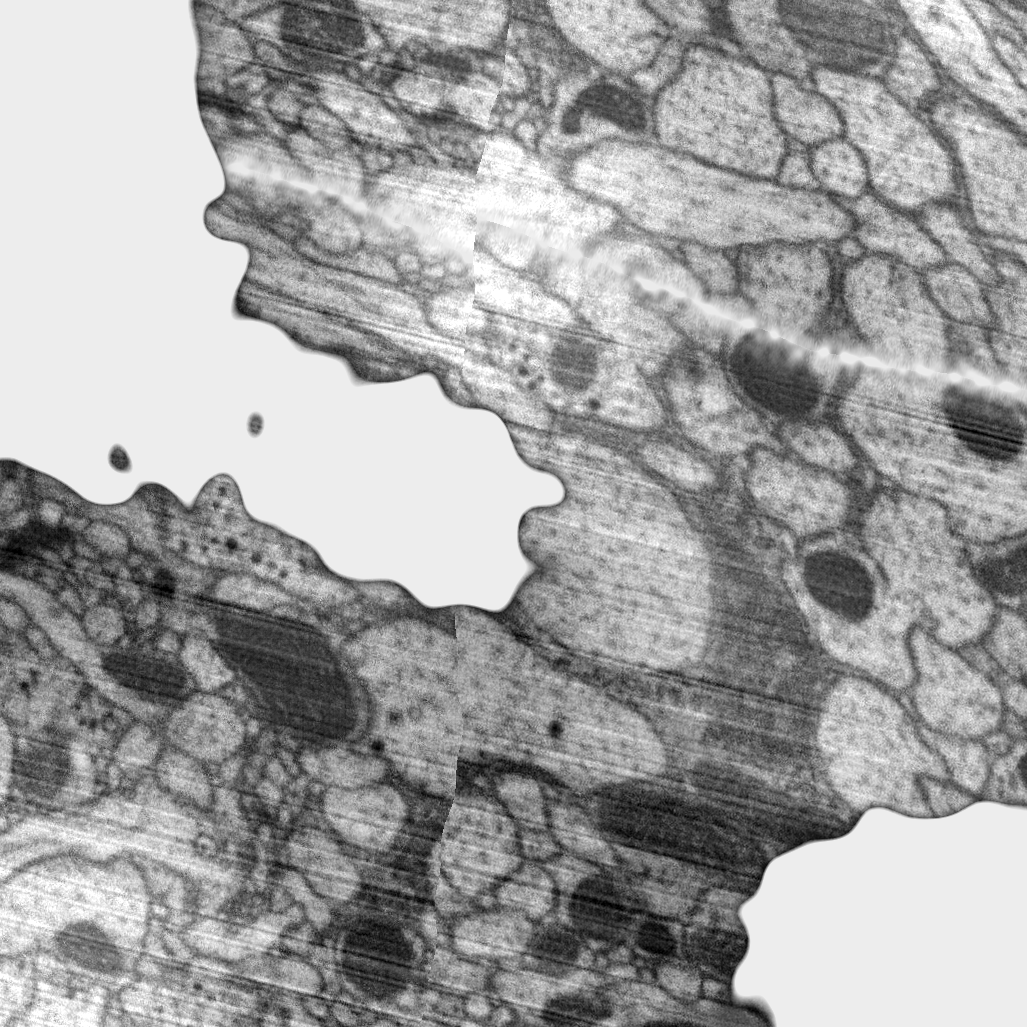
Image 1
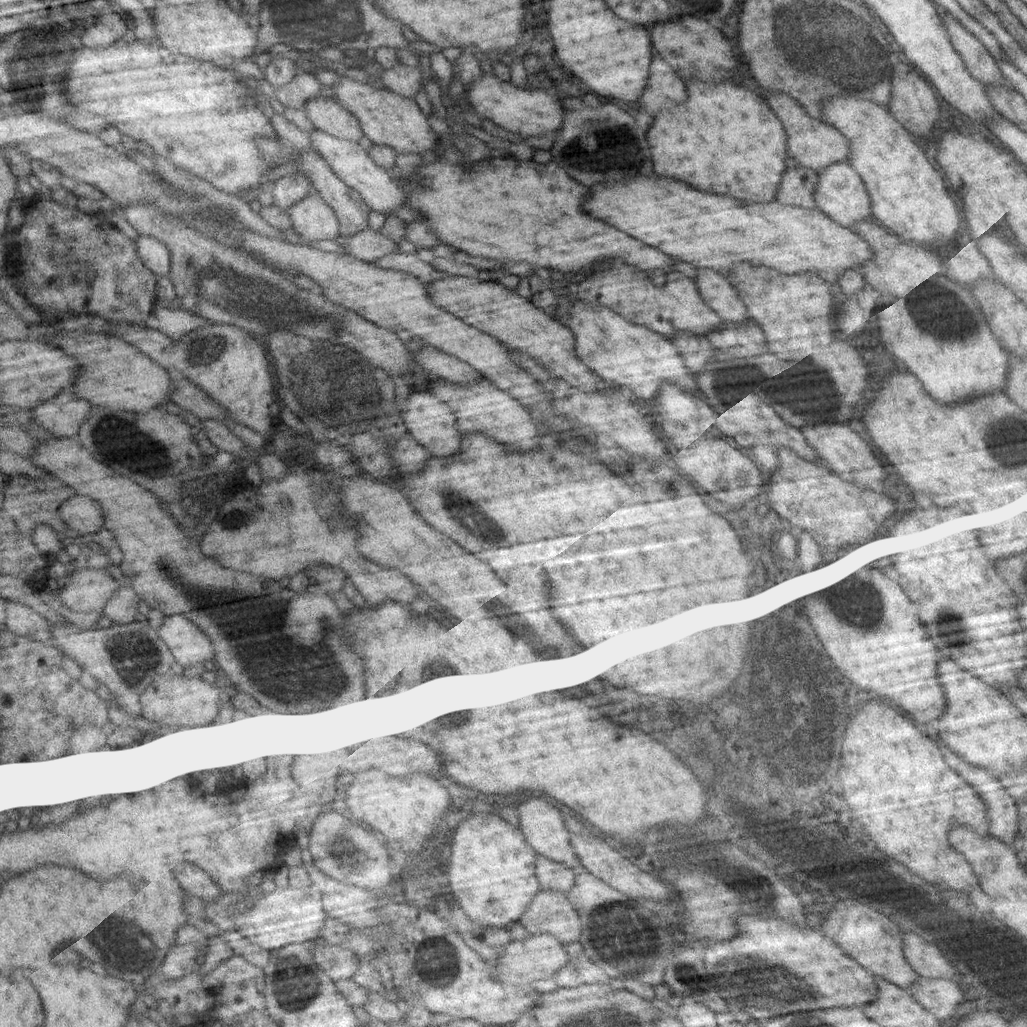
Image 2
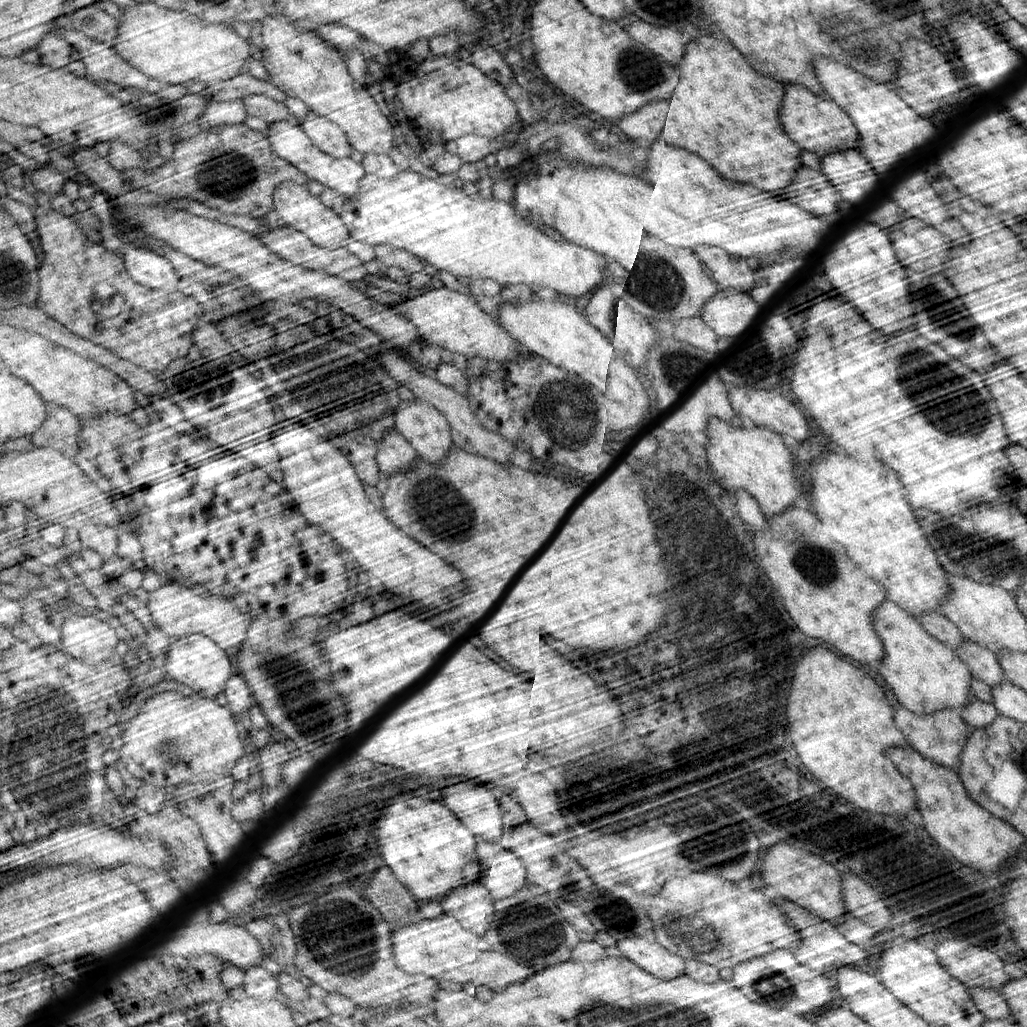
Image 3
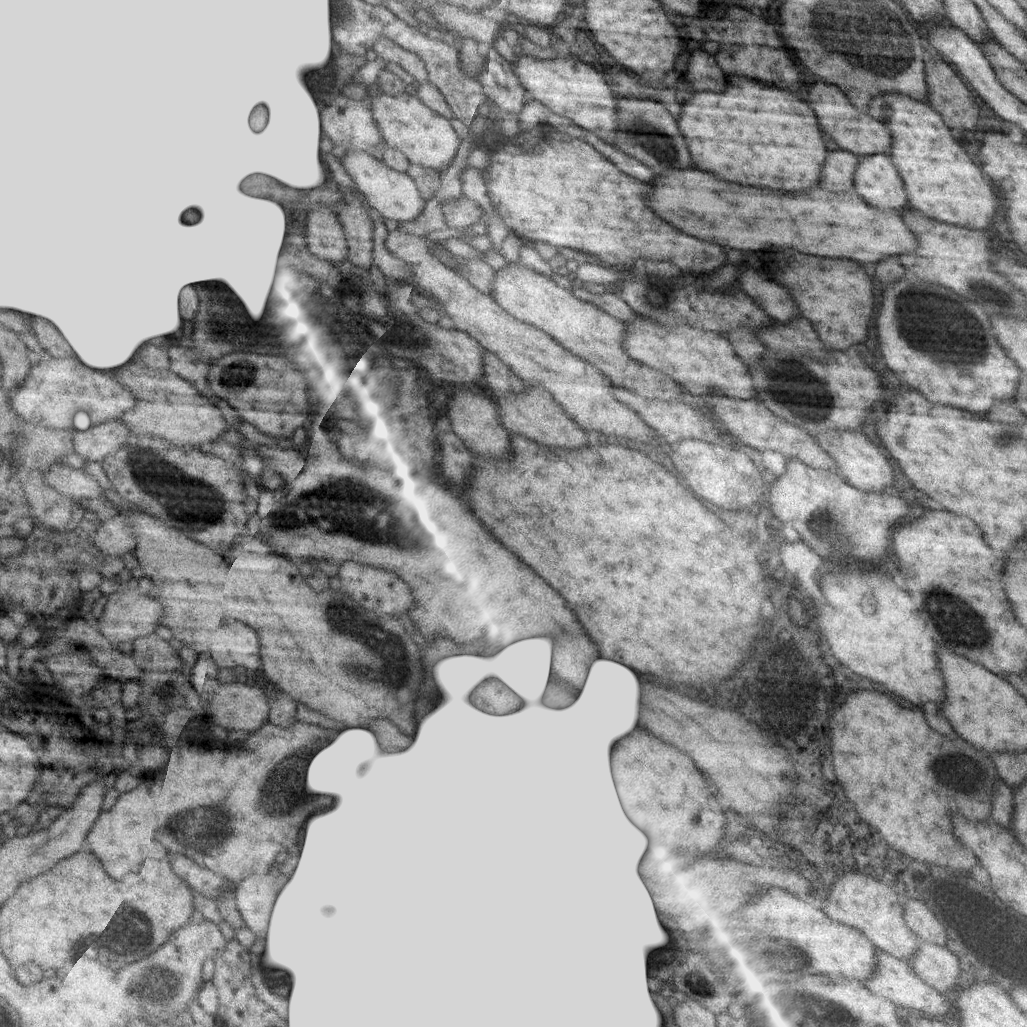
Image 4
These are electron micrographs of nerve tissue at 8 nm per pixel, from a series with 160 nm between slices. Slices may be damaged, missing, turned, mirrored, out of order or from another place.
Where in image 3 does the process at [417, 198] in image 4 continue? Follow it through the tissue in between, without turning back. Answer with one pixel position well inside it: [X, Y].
[291, 142]

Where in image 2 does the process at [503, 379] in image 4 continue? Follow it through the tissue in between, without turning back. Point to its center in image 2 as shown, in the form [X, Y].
[439, 365]

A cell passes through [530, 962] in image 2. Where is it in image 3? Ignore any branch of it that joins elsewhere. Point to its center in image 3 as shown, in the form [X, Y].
[442, 948]

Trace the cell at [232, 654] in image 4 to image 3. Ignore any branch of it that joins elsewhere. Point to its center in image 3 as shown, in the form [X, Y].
[196, 661]

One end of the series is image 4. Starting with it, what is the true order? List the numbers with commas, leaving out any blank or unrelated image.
4, 2, 1, 3

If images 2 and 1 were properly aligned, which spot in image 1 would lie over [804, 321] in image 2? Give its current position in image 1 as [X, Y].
[818, 303]

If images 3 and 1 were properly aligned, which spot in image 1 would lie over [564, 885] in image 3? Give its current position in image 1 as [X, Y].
[584, 903]

